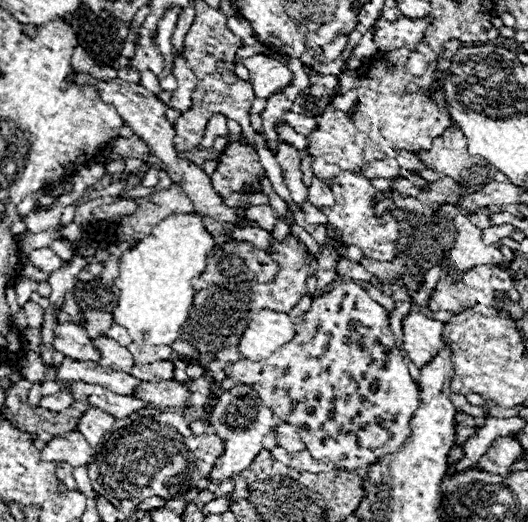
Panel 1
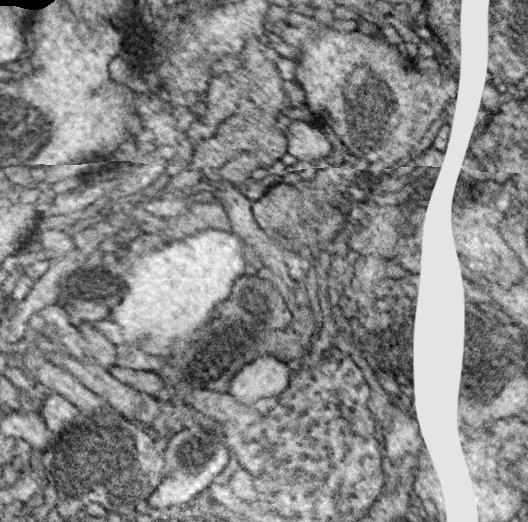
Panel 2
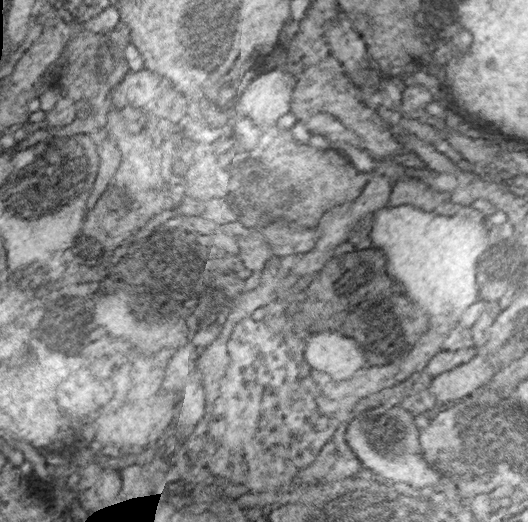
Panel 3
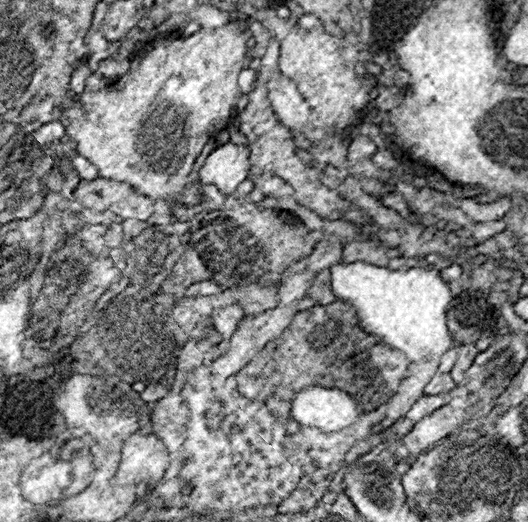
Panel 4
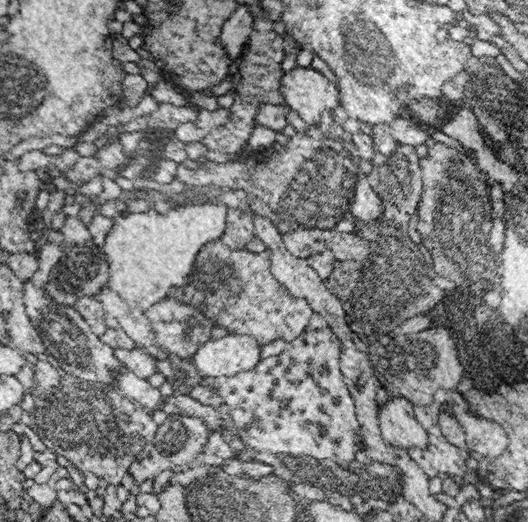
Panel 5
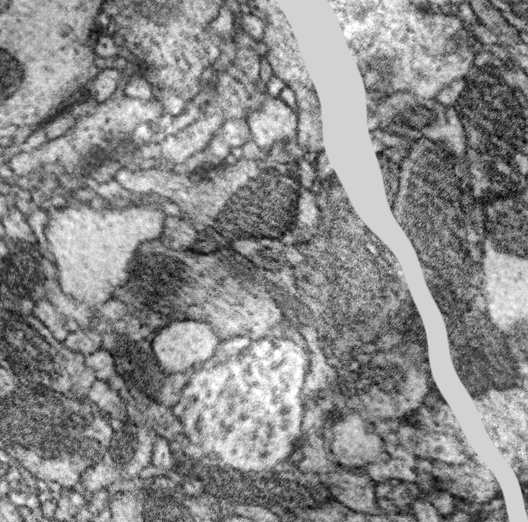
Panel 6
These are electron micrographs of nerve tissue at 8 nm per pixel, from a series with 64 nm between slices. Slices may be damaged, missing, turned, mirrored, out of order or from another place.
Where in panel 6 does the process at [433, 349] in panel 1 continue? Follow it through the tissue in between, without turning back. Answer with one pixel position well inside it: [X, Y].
[356, 444]

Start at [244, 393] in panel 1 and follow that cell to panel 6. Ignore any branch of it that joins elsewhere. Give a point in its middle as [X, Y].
[133, 449]

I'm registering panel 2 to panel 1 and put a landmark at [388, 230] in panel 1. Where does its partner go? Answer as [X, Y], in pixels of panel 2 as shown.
[393, 320]

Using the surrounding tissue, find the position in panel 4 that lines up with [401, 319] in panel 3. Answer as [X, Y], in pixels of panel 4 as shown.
[382, 367]

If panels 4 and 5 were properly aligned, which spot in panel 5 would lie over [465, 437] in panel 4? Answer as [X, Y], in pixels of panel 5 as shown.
[94, 387]

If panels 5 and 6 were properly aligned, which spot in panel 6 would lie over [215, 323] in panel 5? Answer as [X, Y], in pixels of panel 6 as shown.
[172, 308]

